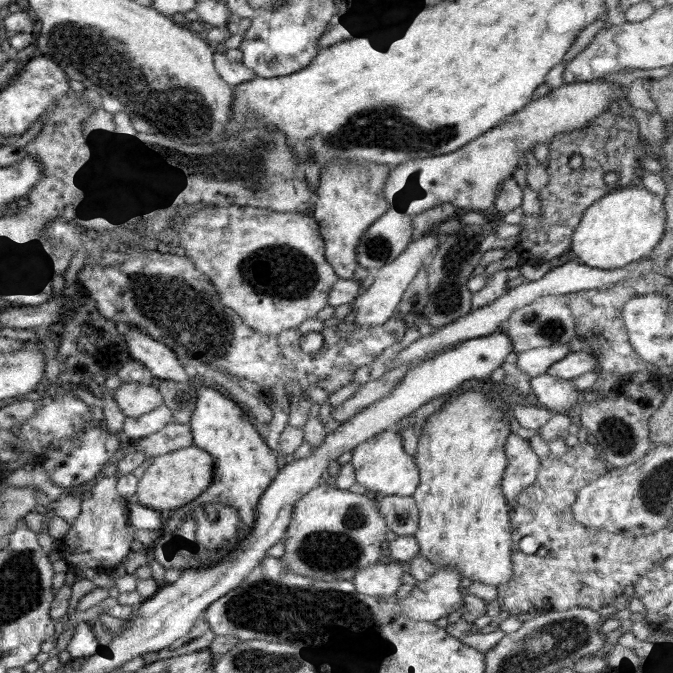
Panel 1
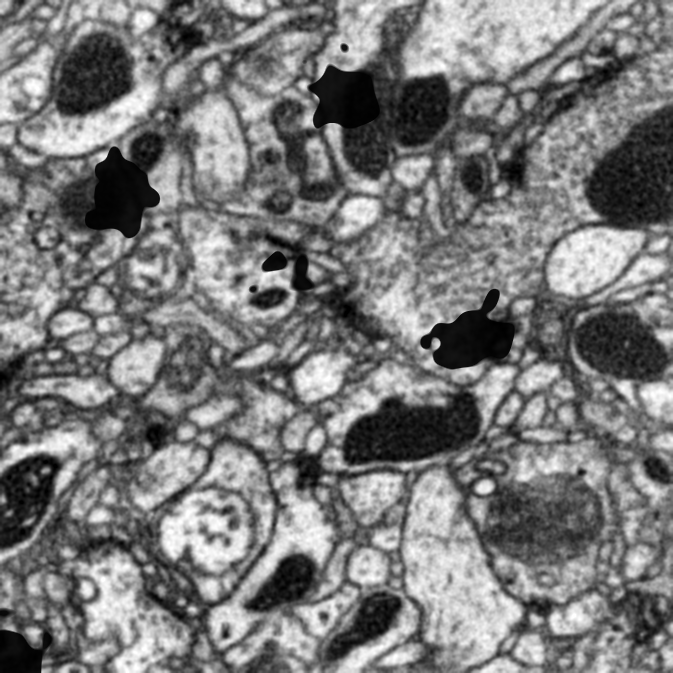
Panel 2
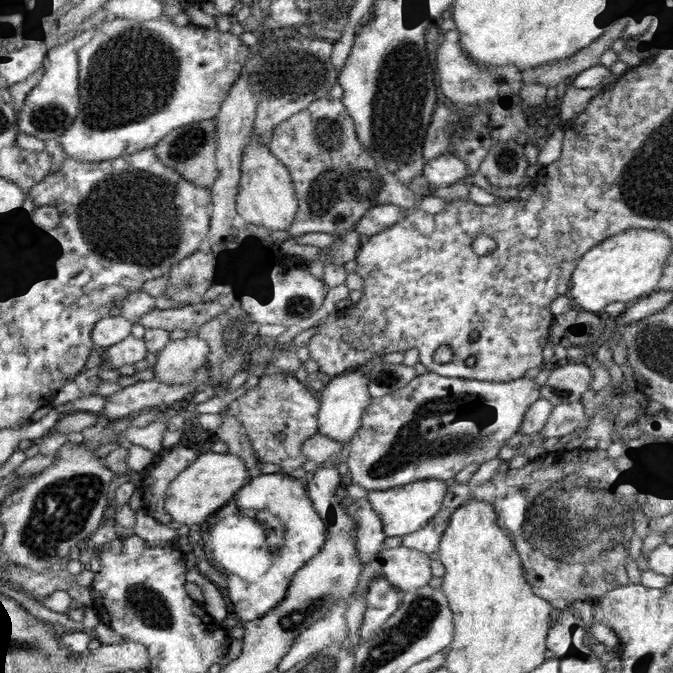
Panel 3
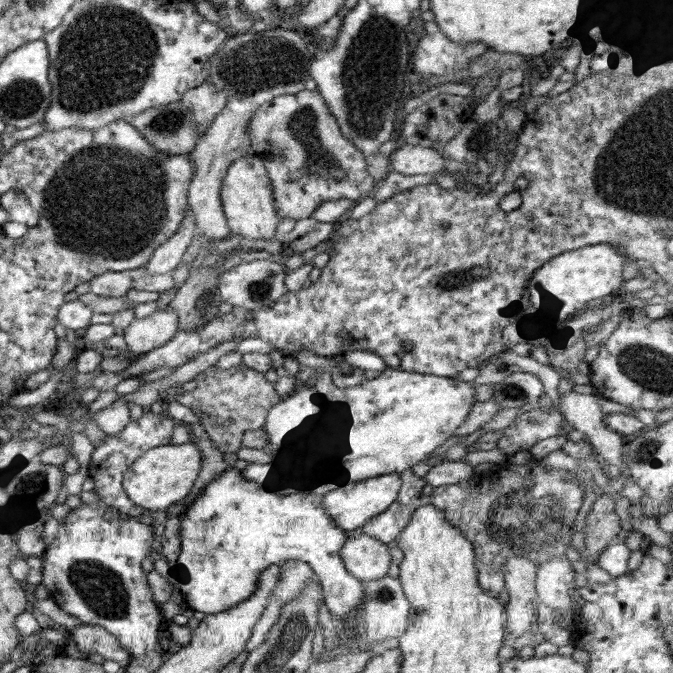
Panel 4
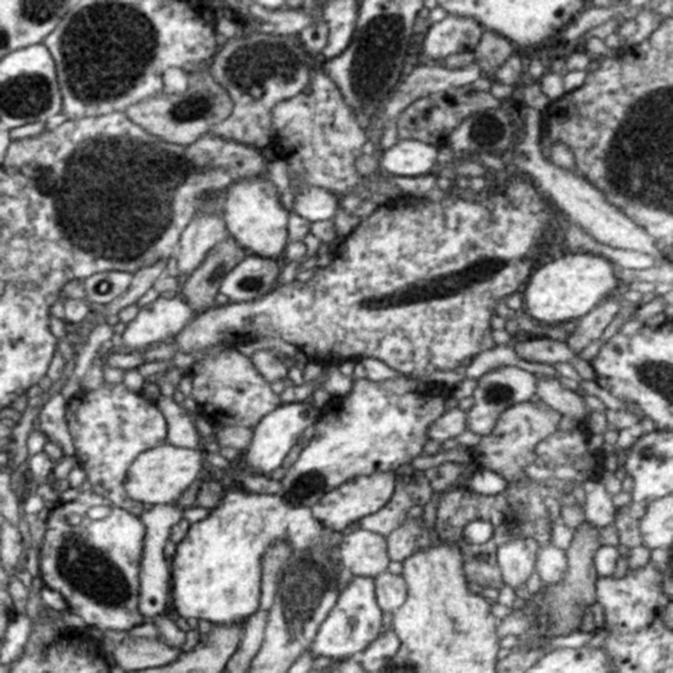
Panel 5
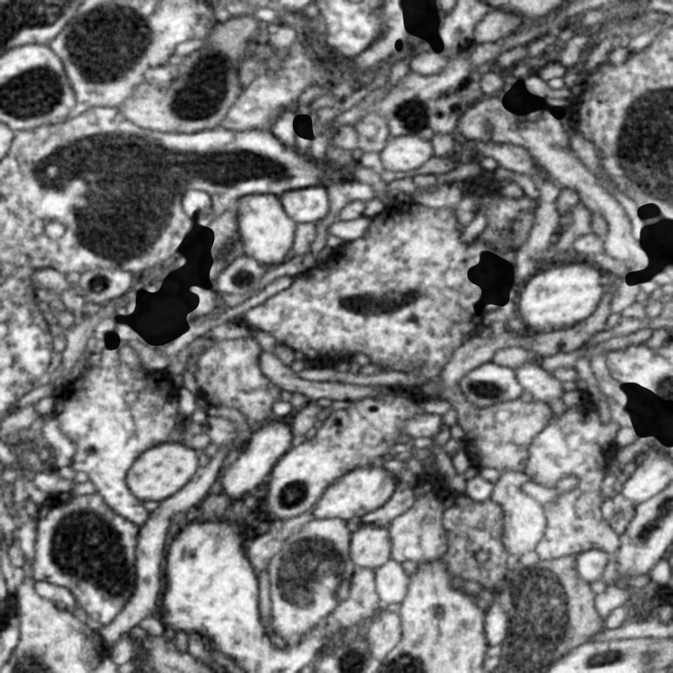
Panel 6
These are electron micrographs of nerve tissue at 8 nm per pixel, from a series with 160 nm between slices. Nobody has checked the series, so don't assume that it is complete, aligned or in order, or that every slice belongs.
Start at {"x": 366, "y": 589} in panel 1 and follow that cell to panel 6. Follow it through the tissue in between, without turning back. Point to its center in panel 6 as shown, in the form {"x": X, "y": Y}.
{"x": 370, "y": 548}

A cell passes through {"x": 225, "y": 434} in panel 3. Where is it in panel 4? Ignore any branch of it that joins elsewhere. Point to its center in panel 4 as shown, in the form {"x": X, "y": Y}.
{"x": 213, "y": 466}

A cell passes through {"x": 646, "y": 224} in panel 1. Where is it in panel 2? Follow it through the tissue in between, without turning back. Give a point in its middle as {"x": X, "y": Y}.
{"x": 583, "y": 263}

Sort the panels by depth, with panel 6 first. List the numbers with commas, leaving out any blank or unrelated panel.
6, 5, 4, 3, 2, 1

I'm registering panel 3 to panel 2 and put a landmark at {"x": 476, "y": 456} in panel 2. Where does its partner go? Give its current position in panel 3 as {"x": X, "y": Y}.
{"x": 515, "y": 460}

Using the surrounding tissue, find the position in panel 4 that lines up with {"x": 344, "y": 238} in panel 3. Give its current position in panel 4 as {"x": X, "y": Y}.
{"x": 310, "y": 230}

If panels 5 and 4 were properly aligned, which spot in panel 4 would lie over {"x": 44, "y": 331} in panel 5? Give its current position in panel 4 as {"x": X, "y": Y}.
{"x": 44, "y": 331}

